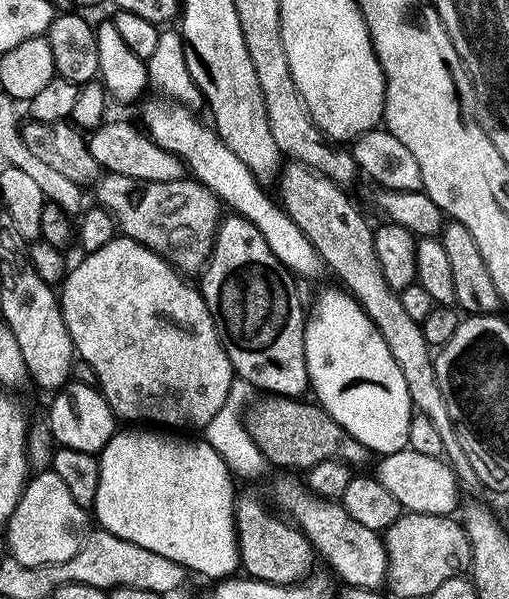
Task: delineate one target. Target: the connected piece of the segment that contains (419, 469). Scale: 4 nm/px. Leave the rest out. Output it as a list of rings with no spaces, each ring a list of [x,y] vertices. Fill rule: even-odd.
[[[405,447],[383,454],[375,462],[374,476],[382,483],[382,487],[386,487],[386,491],[390,491],[390,495],[394,495],[394,499],[398,499],[401,510],[408,513],[446,517],[456,505],[458,486],[455,471],[443,456],[421,455],[418,451]]]

